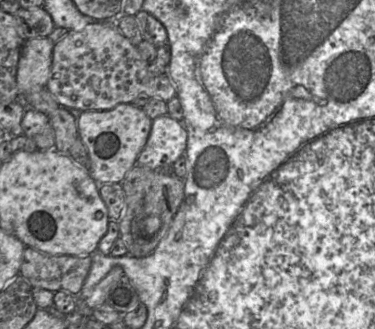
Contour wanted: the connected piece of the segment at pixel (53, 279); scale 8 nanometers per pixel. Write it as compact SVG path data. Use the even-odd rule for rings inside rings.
M26 246L19 275L32 287L80 296L91 263L91 256L51 255Z

